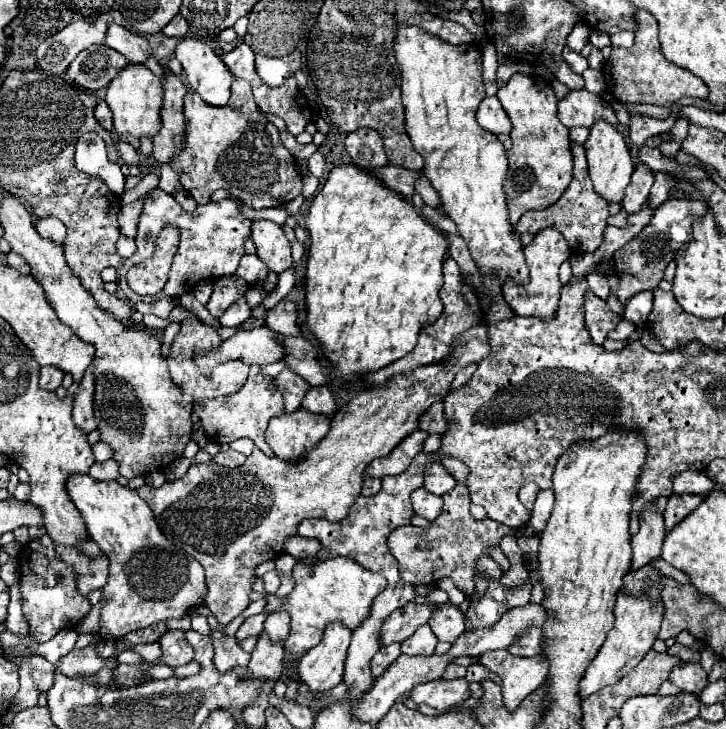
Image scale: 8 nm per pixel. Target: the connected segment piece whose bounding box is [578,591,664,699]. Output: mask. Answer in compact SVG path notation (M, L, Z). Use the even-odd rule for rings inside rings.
M622 591L618 593L616 605L614 605L614 625L606 633L604 645L600 647L596 657L590 661L584 677L580 679L580 691L578 691L580 699L586 699L588 695L600 691L606 685L618 683L626 673L630 673L642 661L642 657L652 649L658 637L662 615L664 615L662 603L658 603L658 607L650 607L646 599L626 599Z

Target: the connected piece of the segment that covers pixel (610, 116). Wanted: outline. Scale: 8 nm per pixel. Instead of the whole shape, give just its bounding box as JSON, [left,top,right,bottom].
[558,89,618,127]

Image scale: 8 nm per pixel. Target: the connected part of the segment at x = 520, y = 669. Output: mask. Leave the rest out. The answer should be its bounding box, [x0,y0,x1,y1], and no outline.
[478,651,548,711]

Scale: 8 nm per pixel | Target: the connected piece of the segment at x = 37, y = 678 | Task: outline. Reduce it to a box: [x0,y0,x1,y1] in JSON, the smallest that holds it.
[30,655,54,691]

